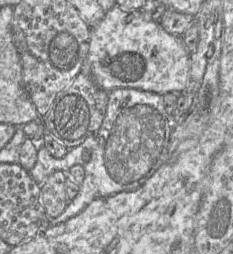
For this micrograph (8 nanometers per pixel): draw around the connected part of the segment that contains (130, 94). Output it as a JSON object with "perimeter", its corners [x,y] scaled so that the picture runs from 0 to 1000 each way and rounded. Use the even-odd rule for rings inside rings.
{"perimeter":[[[575,346],[476,354],[451,465],[412,528],[373,539],[339,575],[296,587],[270,622],[227,618],[193,571],[163,587],[159,634],[124,681],[172,736],[240,673],[296,673],[318,650],[348,650],[365,665],[335,764],[253,850],[215,862],[215,882],[249,886],[326,850],[416,780],[592,744],[717,638],[742,500],[747,476],[708,437],[695,374]],[[369,591],[399,598],[382,634],[356,626]]]}

